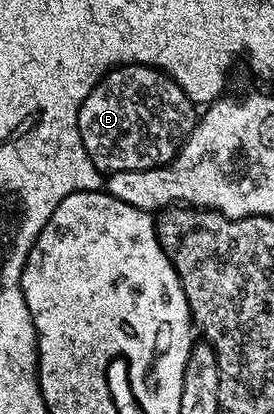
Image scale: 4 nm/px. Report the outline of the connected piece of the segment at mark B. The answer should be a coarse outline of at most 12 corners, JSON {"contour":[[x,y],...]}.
{"contour":[[150,65],[105,73],[80,105],[96,168],[167,165],[192,101]]}

